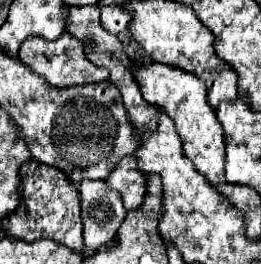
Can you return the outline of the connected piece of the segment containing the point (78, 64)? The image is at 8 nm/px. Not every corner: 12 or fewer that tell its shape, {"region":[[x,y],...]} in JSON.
{"region":[[71,33],[27,37],[21,61],[51,87],[109,79]]}

